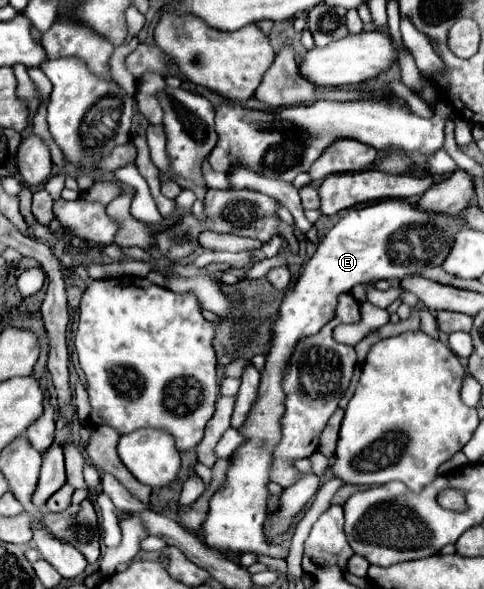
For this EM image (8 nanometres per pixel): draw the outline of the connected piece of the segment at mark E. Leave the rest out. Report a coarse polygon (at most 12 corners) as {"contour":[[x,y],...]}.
{"contour":[[349,210],[285,292],[259,394],[199,540],[261,550],[281,380],[337,296],[439,266],[461,216]]}

